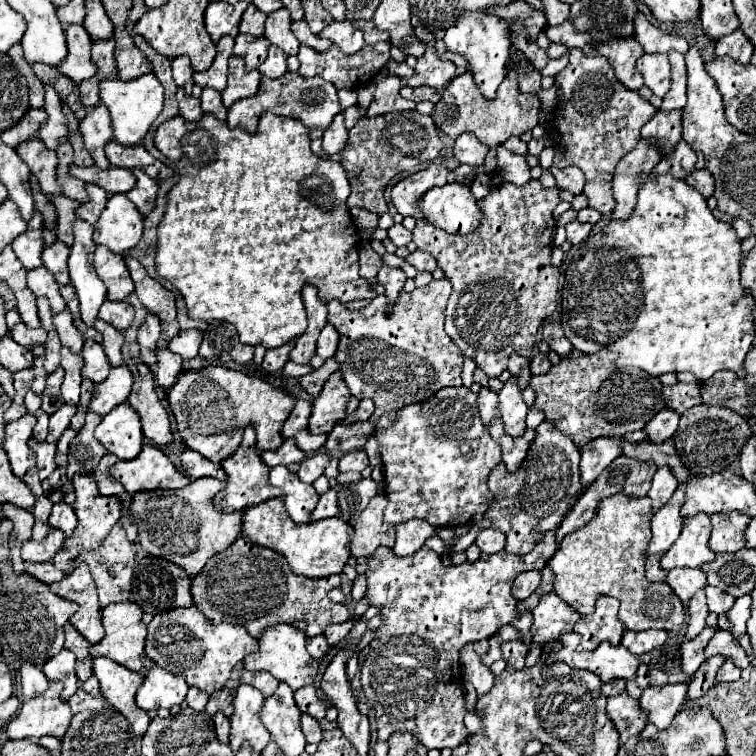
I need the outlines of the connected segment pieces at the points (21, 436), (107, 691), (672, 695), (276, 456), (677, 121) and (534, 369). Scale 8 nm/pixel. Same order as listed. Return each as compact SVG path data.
M25 414L15 422L5 424L5 438L3 438L3 448L9 456L13 472L23 478L23 474L35 466L35 452L29 448L27 440L31 438L31 430L35 426L35 416Z
M93 658L93 674L99 680L103 698L107 698L109 704L129 720L137 736L143 736L151 720L147 712L135 706L135 690L139 688L139 682L143 682L143 676L111 662L109 658Z
M689 682L665 684L665 686L647 686L639 700L639 708L647 712L647 722L653 722L659 730L667 730L675 714L685 702Z
M283 442L277 450L269 450L269 452L261 452L261 460L271 468L277 464L289 466L293 462L303 462L305 454L295 446L295 442Z
M657 110L657 114L643 126L641 136L659 138L663 144L663 152L671 150L671 146L675 146L675 142L679 142L681 138L681 110Z
M537 354L531 358L531 374L545 374L551 368L551 362L545 354Z

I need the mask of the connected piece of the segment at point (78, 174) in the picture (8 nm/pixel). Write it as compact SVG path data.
M71 164L69 174L87 184L101 186L107 194L125 194L127 190L131 190L135 186L135 178L133 178L131 170L111 166L111 164L109 164L109 168L99 168L99 166L85 168L85 166Z

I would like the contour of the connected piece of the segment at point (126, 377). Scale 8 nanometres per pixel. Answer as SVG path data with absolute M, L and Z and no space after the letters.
M125 364L111 368L109 376L103 382L95 384L89 408L99 416L105 416L107 410L127 400L127 394L131 392L131 384L133 384L133 376Z

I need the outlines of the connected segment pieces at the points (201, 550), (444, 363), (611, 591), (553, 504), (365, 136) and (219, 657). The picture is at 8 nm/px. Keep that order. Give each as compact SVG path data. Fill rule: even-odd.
M197 478L189 486L179 488L179 490L147 490L147 492L137 492L133 494L133 500L129 504L129 516L133 518L133 524L139 528L139 544L149 556L159 556L165 560L171 560L173 564L181 566L189 576L195 576L205 562L217 554L219 550L225 550L235 538L239 538L241 530L241 512L219 512L211 504L211 498L223 490L223 482L215 478Z
M441 278L441 280L431 280L427 286L415 288L409 294L401 290L391 312L387 310L389 302L385 294L379 294L377 298L373 298L373 302L363 310L347 310L339 300L327 302L329 324L339 332L339 344L333 358L341 366L339 372L349 392L359 400L371 398L375 402L375 412L369 418L369 422L375 424L375 430L389 428L399 408L413 402L421 402L443 386L461 384L461 366L465 356L459 350L459 346L455 346L455 342L451 340L451 336L445 332L445 326L443 326L449 294L451 294L451 282L447 278Z
M615 494L602 498L596 514L579 530L567 534L555 556L547 562L555 574L553 590L579 614L591 614L595 610L597 596L615 596L621 602L619 620L629 630L649 630L663 628L669 632L679 632L685 624L685 608L675 598L675 592L667 584L651 584L643 576L643 550L651 538L651 498L633 498L625 494Z
M541 422L535 430L531 448L517 472L507 472L503 464L495 466L489 478L489 490L495 502L489 506L481 528L501 530L507 536L509 554L527 554L545 532L555 530L571 508L571 498L579 494L579 448L559 434L551 422Z
M411 110L411 112L391 112L391 114L383 114L383 116L375 116L375 118L357 120L357 124L349 130L349 138L347 138L345 148L339 152L341 166L345 168L345 174L351 182L351 194L347 198L347 206L349 208L365 208L365 210L375 212L375 214L387 212L387 202L385 202L383 192L385 192L385 186L389 184L389 180L395 174L409 172L413 168L425 166L427 162L435 160L439 156L441 148L443 148L443 142L441 142L439 132L433 124L433 118L423 116L415 110Z
M197 606L189 608L173 608L161 614L155 614L153 620L147 624L147 638L145 638L145 656L149 656L155 664L163 670L173 674L181 674L189 686L197 686L207 694L221 690L227 680L231 668L241 662L247 654L259 650L257 640L249 636L249 632L239 624L211 624ZM177 624L185 626L195 638L201 640L201 648L179 648L177 644Z

